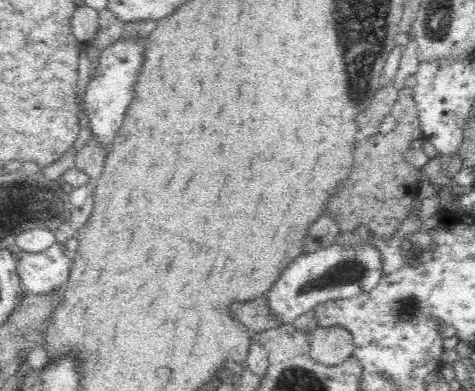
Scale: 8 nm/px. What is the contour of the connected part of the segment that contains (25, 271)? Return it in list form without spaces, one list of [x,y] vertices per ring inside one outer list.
[[[55,242],[40,253],[19,251],[16,270],[22,278],[20,299],[28,294],[49,294],[64,289],[72,271],[73,254]]]

